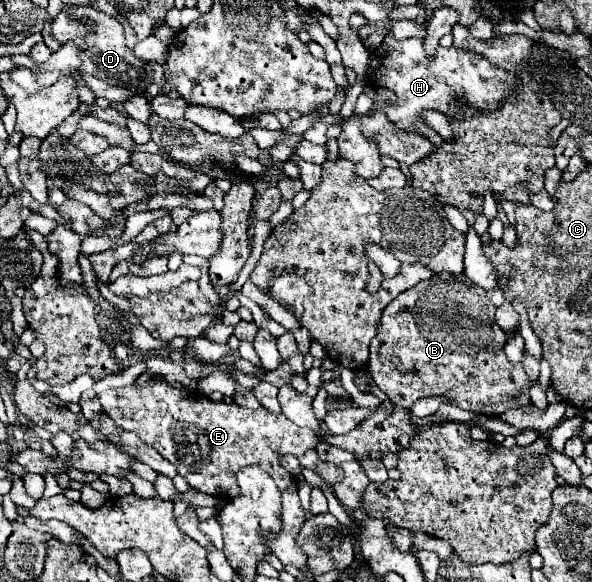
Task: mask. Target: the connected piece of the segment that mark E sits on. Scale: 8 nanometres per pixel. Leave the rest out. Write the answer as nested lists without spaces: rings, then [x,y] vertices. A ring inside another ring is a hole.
[[[147,380],[141,388],[135,386],[125,386],[125,388],[113,388],[107,390],[99,396],[101,400],[101,408],[103,412],[115,420],[115,424],[123,430],[133,430],[139,434],[139,438],[151,446],[155,446],[155,450],[167,458],[169,462],[175,464],[177,472],[189,482],[189,486],[193,486],[199,492],[211,494],[219,500],[231,500],[235,496],[239,496],[239,484],[237,484],[237,470],[243,466],[259,466],[263,468],[277,484],[279,492],[281,492],[281,530],[275,538],[267,536],[265,542],[271,548],[271,552],[283,562],[283,564],[291,564],[291,566],[301,566],[307,562],[307,554],[303,554],[303,550],[297,546],[297,534],[301,530],[301,524],[305,522],[305,510],[301,508],[299,496],[297,496],[297,480],[281,466],[281,456],[285,454],[295,454],[297,458],[311,450],[317,448],[319,444],[319,436],[309,430],[309,428],[301,428],[297,424],[293,424],[291,420],[287,420],[283,414],[275,416],[271,414],[267,408],[257,408],[257,410],[249,410],[236,404],[225,404],[225,402],[213,402],[209,400],[205,394],[197,392],[197,390],[181,390],[175,388],[167,382],[153,382]]]

